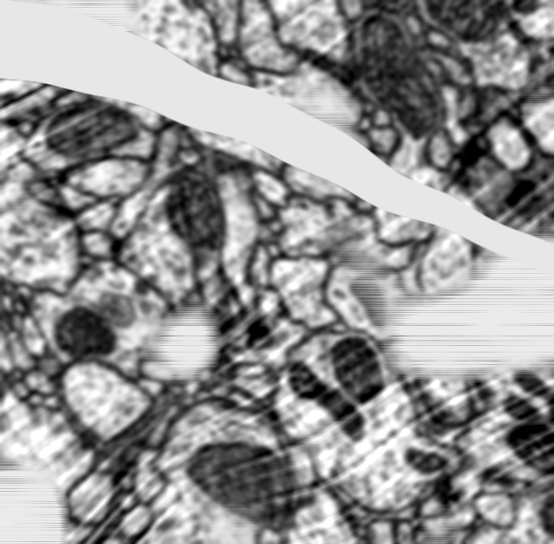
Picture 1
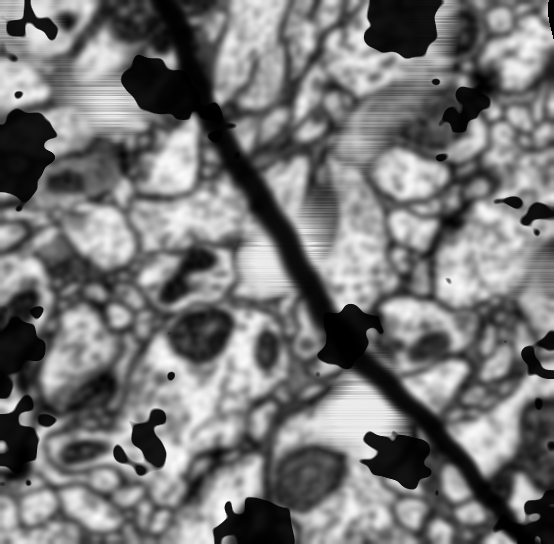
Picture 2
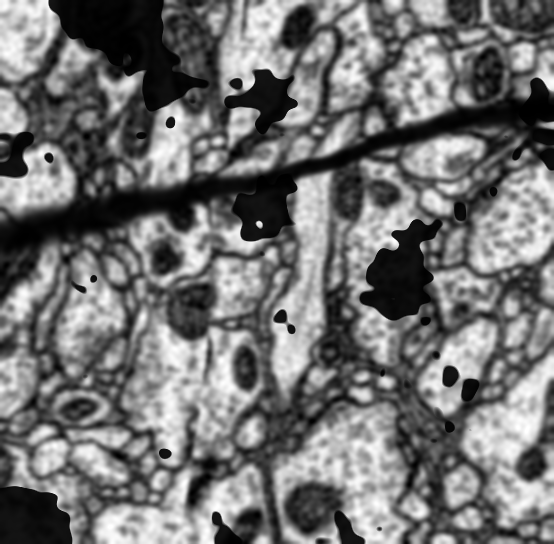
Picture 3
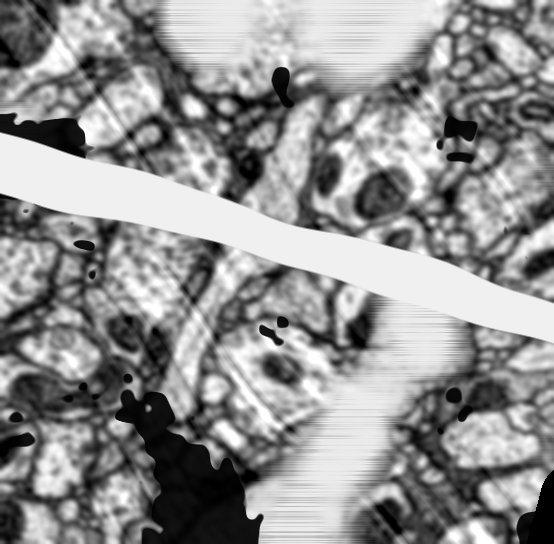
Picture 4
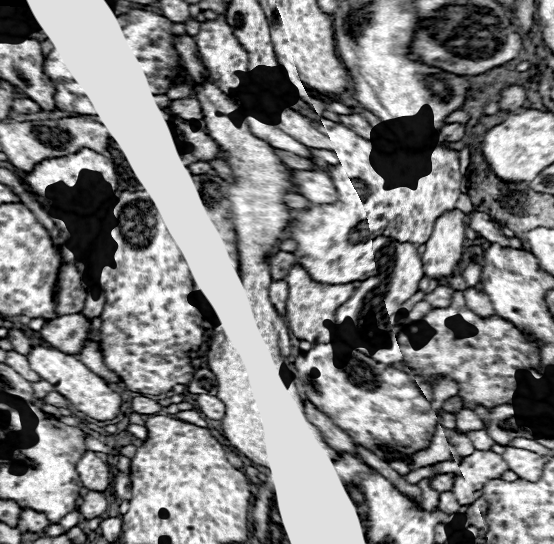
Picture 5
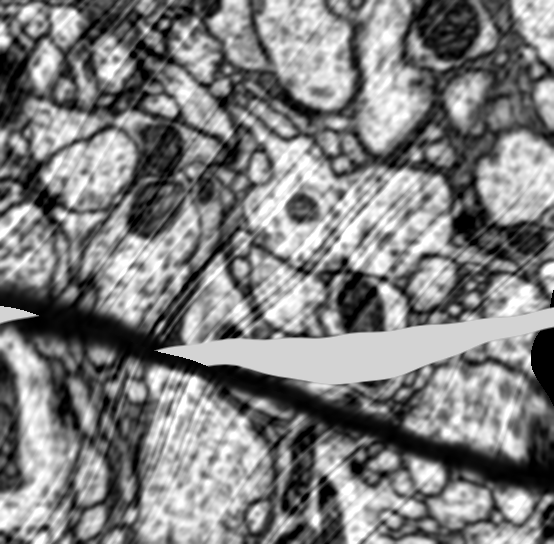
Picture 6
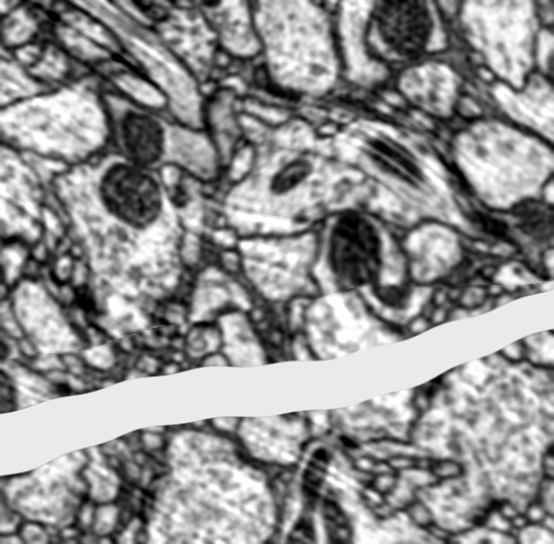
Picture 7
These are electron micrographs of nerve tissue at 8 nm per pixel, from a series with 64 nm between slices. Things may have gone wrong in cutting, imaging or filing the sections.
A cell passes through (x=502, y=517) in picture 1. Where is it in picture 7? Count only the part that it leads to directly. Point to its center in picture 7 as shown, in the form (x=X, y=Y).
(x=539, y=543)

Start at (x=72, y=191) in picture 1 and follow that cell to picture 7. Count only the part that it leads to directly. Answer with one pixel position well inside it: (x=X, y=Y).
(x=46, y=167)

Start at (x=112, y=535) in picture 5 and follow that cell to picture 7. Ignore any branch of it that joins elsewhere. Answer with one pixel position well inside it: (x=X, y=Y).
(x=125, y=543)

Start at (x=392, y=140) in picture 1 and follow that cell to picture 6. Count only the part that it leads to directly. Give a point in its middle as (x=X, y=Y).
(x=330, y=140)

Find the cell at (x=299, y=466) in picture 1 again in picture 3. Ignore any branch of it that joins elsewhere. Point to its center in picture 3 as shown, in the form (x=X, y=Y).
(x=251, y=432)

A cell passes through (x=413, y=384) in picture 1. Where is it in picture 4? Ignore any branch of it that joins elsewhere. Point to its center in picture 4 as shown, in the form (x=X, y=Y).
(x=460, y=244)

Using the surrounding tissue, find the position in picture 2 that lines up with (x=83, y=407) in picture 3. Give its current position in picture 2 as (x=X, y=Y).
(x=72, y=451)

